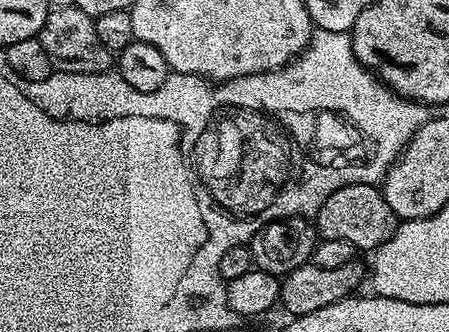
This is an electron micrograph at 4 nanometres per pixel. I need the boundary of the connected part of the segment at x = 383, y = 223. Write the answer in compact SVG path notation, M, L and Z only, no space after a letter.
M357 182L351 186L336 188L336 192L332 192L328 200L324 200L324 204L320 204L316 225L319 239L348 240L355 251L373 252L394 235L400 220L392 212L392 208L388 208L388 200L384 200L381 189L377 185Z

